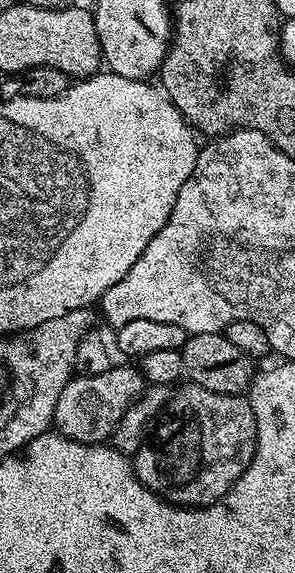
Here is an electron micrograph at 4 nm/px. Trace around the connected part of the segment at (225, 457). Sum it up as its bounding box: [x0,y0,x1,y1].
[131,384,257,506]

